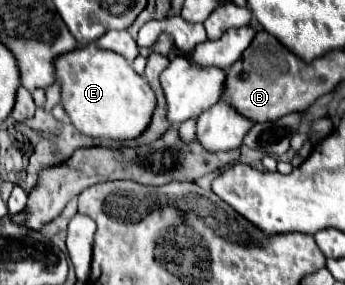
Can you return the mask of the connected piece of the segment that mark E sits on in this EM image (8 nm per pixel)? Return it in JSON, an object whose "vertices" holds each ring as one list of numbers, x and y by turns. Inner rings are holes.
{"vertices":[[96,43,78,47,54,59,54,75,60,83,62,105,74,127,92,137,134,139,150,123,156,97,142,75,138,75,122,55,100,49]]}

